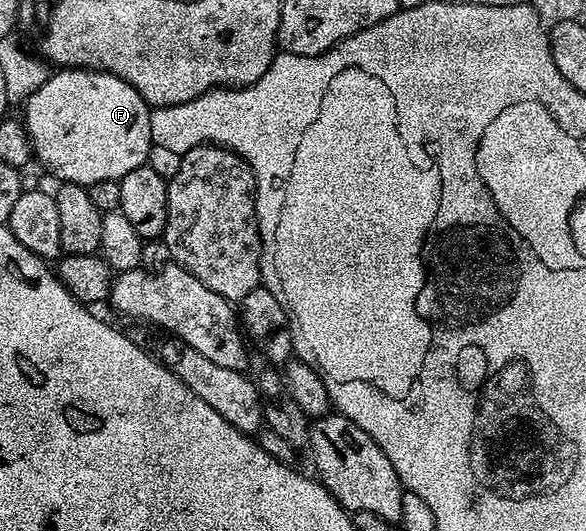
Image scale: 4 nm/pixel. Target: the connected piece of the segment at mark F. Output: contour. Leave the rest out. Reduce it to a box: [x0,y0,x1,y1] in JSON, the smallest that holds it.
[22,68,152,187]

